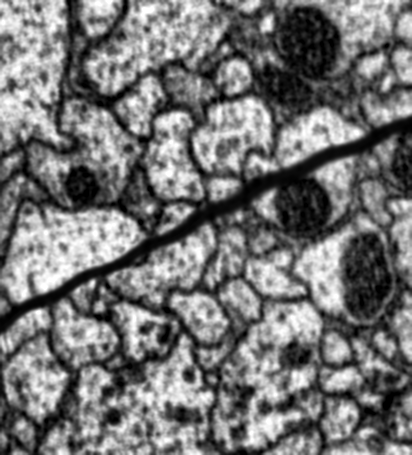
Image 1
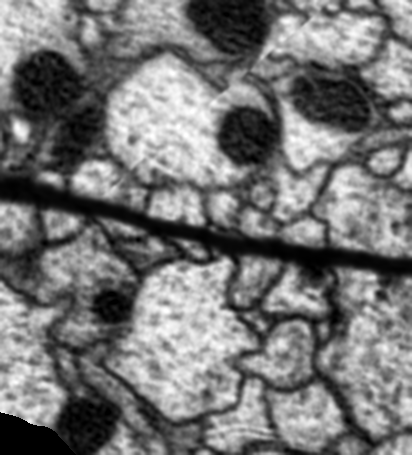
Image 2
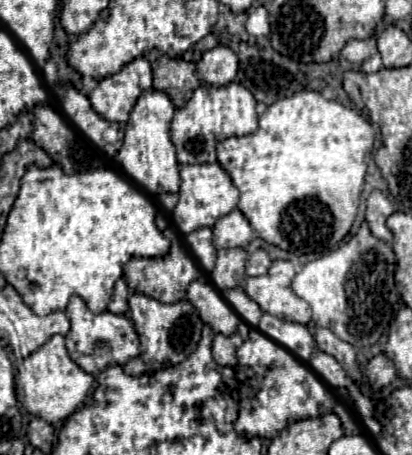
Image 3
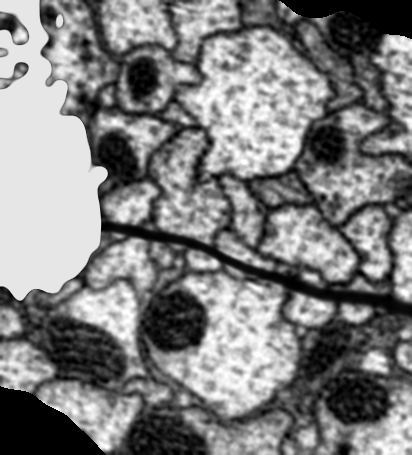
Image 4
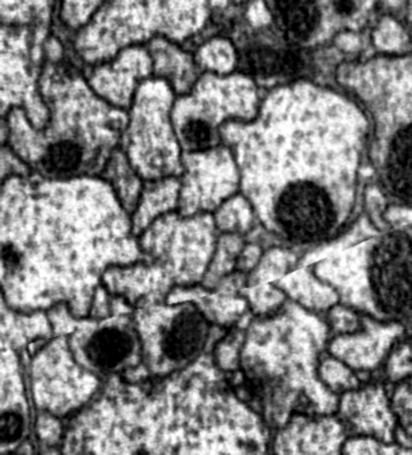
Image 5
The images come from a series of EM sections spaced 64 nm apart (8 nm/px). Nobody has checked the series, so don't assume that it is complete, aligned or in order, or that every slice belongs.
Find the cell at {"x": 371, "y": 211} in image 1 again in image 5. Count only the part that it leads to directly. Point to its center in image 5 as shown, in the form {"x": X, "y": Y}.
{"x": 376, "y": 202}

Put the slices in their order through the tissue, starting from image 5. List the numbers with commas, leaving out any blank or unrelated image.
5, 4, 3, 2, 1

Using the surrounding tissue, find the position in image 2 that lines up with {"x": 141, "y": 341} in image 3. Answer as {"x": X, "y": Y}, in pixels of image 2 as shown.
{"x": 302, "y": 314}

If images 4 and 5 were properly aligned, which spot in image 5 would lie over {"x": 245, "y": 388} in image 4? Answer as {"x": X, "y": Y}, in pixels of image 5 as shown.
{"x": 333, "y": 124}

